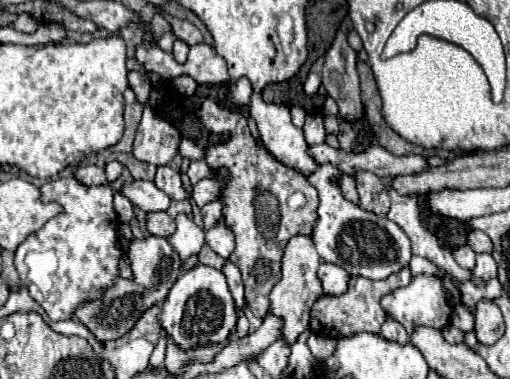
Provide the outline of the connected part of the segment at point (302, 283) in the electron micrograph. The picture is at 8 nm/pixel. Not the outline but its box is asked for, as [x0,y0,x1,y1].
[270,237,322,345]

